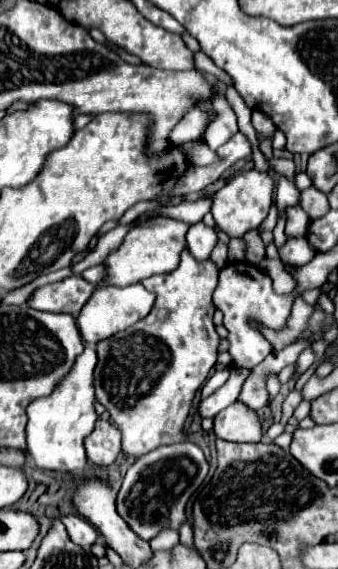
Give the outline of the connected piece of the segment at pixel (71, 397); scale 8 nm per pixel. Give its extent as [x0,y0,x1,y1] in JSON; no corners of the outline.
[27,346,97,472]

